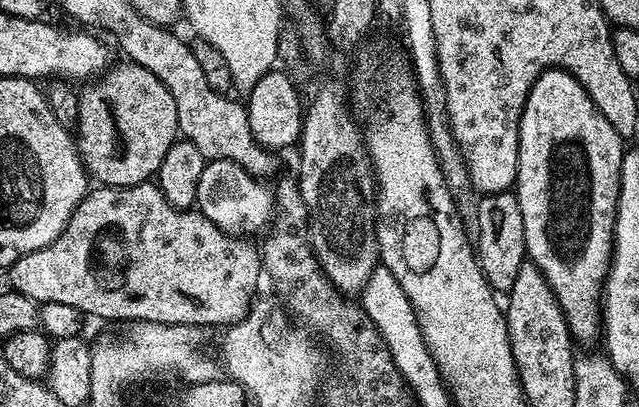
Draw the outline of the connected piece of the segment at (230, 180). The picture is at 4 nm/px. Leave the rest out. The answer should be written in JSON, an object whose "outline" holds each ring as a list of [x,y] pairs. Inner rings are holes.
{"outline":[[[211,160],[205,163],[200,180],[197,182],[196,203],[199,212],[206,216],[222,232],[233,236],[253,236],[252,234],[265,231],[275,210],[273,189],[258,180],[253,173],[245,168],[245,165],[234,163],[231,160]]]}

